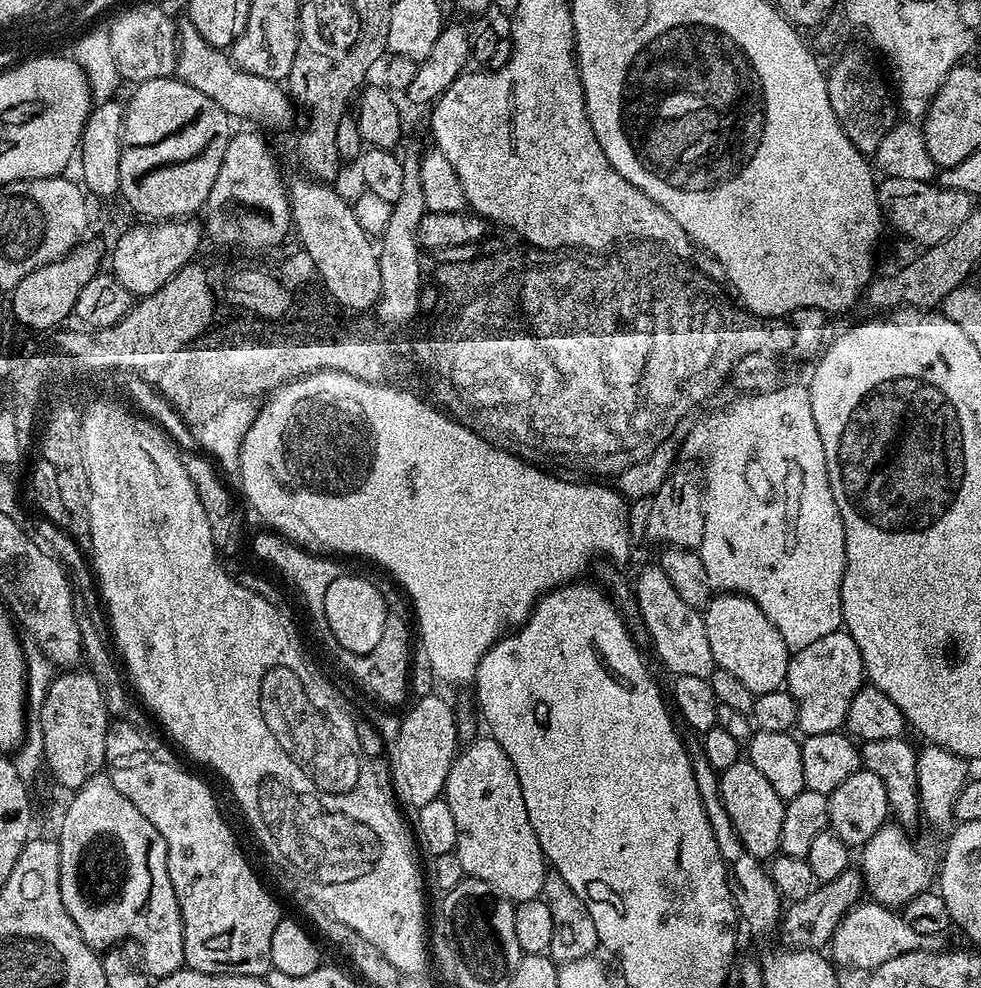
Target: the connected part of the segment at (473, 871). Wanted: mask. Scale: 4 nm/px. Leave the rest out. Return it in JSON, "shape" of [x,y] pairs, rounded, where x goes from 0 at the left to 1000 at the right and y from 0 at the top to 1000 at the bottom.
{"shape":[[[496,743],[474,752],[472,756],[468,758],[465,770],[459,775],[459,783],[455,787],[455,796],[453,797],[451,808],[457,813],[460,822],[463,824],[463,836],[467,836],[464,863],[467,872],[471,872],[471,881],[473,882],[474,888],[495,893],[495,897],[499,897],[506,906],[514,908],[515,911],[529,913],[532,911],[547,910],[547,908],[550,907],[557,886],[555,861],[552,860],[552,856],[548,856],[548,848],[544,844],[544,836],[540,836],[540,828],[536,824],[536,812],[532,808],[532,796],[528,791],[528,783],[524,783],[524,775],[520,771],[520,767],[516,767],[516,759],[512,759],[512,755],[508,755],[508,751]]]}

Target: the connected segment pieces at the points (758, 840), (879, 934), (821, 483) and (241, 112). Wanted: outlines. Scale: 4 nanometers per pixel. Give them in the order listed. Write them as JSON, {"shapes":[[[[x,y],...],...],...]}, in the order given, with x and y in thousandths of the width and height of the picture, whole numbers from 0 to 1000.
{"shapes":[[[[761,767],[748,771],[748,775],[733,782],[734,803],[740,816],[740,824],[744,824],[744,832],[748,832],[748,840],[752,840],[752,848],[769,868],[777,872],[786,871],[795,862],[797,852],[797,828],[801,811],[793,808],[776,783]]],[[[878,913],[872,915],[860,926],[854,941],[850,941],[846,968],[857,981],[860,979],[888,982],[899,978],[899,974],[907,974],[907,970],[915,970],[919,966],[957,961],[958,953],[958,947],[938,947],[936,941],[932,941],[932,937],[927,937],[920,926],[906,916]]],[[[819,388],[803,389],[800,393],[791,393],[788,397],[777,398],[776,401],[758,401],[755,405],[748,406],[743,413],[736,414],[731,421],[722,421],[719,425],[712,426],[702,435],[697,449],[707,465],[718,469],[718,482],[716,481],[718,535],[712,558],[716,565],[716,573],[720,573],[720,582],[724,584],[727,596],[734,601],[765,604],[773,613],[773,617],[777,617],[777,621],[781,621],[781,626],[789,630],[793,642],[797,642],[801,654],[807,660],[827,654],[828,651],[834,650],[834,646],[842,646],[842,642],[857,639],[860,622],[856,594],[860,584],[860,574],[864,572],[860,533],[858,520],[854,520],[854,512],[846,496],[846,484],[842,480],[842,455],[838,455],[838,443],[834,439],[834,431],[830,431],[830,415],[826,415],[823,392]]],[[[191,18],[180,23],[180,44],[180,80],[205,91],[206,95],[225,107],[233,118],[253,119],[275,128],[292,128],[297,123],[300,107],[291,88],[280,81],[242,69],[235,58],[227,50],[214,47]]]]}

